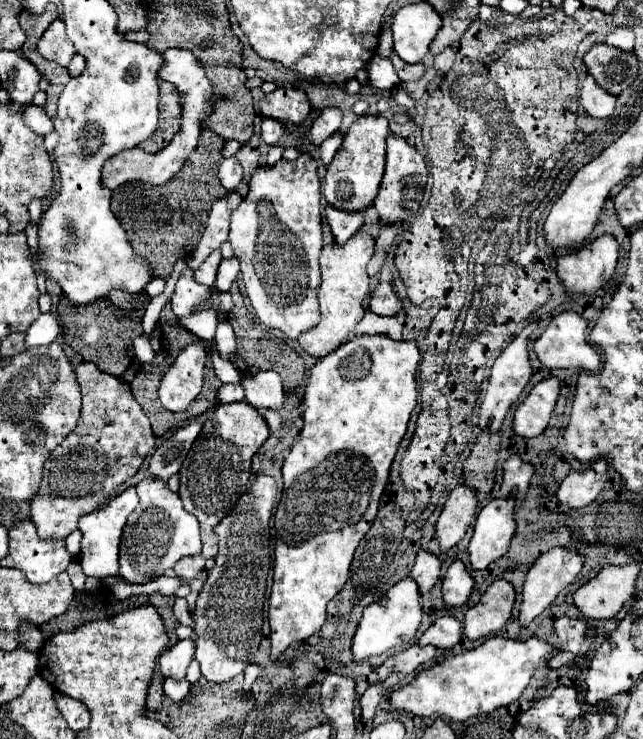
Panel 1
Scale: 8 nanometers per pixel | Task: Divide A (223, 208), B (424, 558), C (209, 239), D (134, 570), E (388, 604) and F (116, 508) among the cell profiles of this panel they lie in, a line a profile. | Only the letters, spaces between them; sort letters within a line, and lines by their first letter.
A C
B
D
E
F

